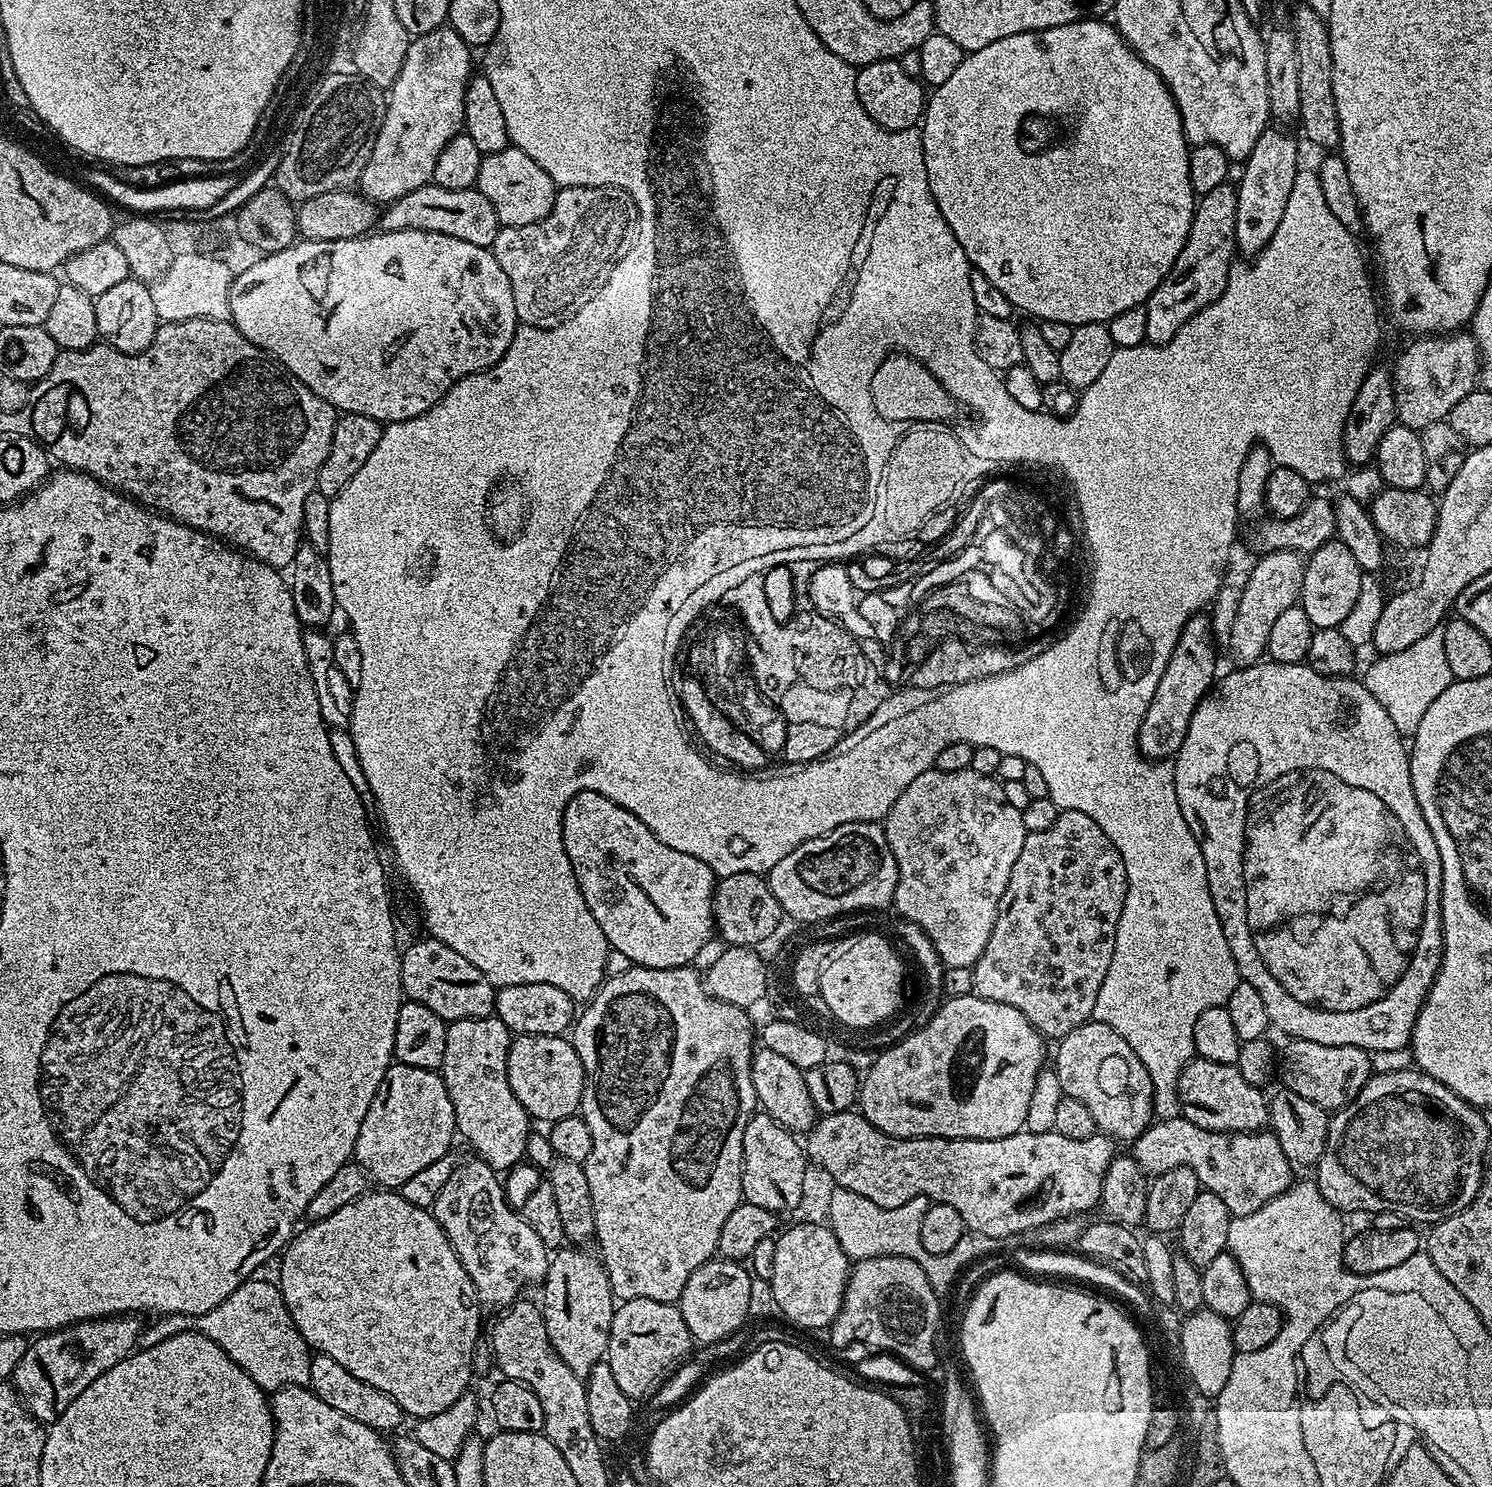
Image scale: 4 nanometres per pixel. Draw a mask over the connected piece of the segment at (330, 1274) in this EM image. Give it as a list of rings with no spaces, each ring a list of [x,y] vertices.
[[[369,1190],[354,1202],[350,1202],[350,1206],[342,1206],[342,1210],[330,1214],[330,1218],[311,1221],[307,1226],[309,1228],[301,1227],[293,1235],[279,1257],[278,1287],[290,1318],[309,1349],[313,1353],[334,1358],[334,1362],[338,1362],[338,1366],[343,1366],[345,1370],[350,1370],[354,1378],[362,1378],[362,1382],[370,1382],[370,1386],[386,1390],[386,1394],[390,1394],[390,1398],[394,1398],[394,1402],[398,1402],[398,1406],[409,1417],[421,1418],[450,1410],[450,1406],[458,1402],[470,1388],[468,1383],[472,1380],[472,1359],[476,1356],[476,1343],[480,1340],[482,1305],[476,1298],[476,1287],[470,1274],[466,1274],[466,1266],[462,1266],[454,1246],[450,1246],[442,1226],[433,1218],[431,1211],[410,1206],[410,1202],[406,1202],[406,1198],[402,1198],[399,1191]]]

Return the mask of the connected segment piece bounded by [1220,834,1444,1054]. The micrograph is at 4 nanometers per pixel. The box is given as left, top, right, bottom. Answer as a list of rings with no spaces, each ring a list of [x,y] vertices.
[[[1434,834],[1429,836],[1412,836],[1412,844],[1416,844],[1416,852],[1420,852],[1420,860],[1424,860],[1424,872],[1428,872],[1428,920],[1424,920],[1424,936],[1420,936],[1420,952],[1416,952],[1416,964],[1412,964],[1412,972],[1396,984],[1396,992],[1384,1000],[1384,1004],[1372,1004],[1372,1008],[1364,1008],[1364,1012],[1344,1012],[1344,1016],[1332,1016],[1332,1012],[1312,1012],[1312,1008],[1304,1008],[1304,1004],[1296,1004],[1292,996],[1284,996],[1284,988],[1270,978],[1270,972],[1264,972],[1264,964],[1260,964],[1260,956],[1256,956],[1256,948],[1252,948],[1252,940],[1248,940],[1248,924],[1244,918],[1221,918],[1220,922],[1242,922],[1242,928],[1230,932],[1226,936],[1236,936],[1238,944],[1230,948],[1240,948],[1242,952],[1233,954],[1236,969],[1240,971],[1243,983],[1254,986],[1258,994],[1262,994],[1262,1002],[1266,1002],[1266,1014],[1271,1027],[1281,1028],[1285,1037],[1305,1040],[1306,1042],[1322,1042],[1322,1046],[1358,1046],[1363,1052],[1373,1054],[1378,1051],[1408,1048],[1412,1039],[1414,1022],[1428,996],[1430,986],[1440,969],[1440,959],[1444,953],[1444,935],[1440,921],[1440,855],[1434,842]]]

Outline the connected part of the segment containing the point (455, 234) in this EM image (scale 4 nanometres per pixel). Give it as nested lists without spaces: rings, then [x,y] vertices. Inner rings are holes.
[[[431,182],[402,198],[393,200],[378,216],[378,228],[382,232],[417,228],[423,232],[450,234],[450,238],[462,238],[462,242],[474,242],[474,246],[487,249],[491,249],[494,238],[498,238],[501,227],[498,214],[494,214],[494,206],[490,206],[486,194],[479,192],[476,187],[446,190]]]

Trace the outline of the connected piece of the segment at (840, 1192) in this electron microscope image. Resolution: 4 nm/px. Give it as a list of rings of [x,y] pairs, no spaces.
[[[836,1188],[833,1193],[828,1200],[826,1220],[832,1233],[838,1238],[842,1250],[848,1255],[849,1261],[855,1262],[875,1256],[910,1258],[924,1267],[926,1278],[937,1296],[944,1298],[947,1297],[948,1291],[953,1291],[958,1280],[957,1265],[938,1262],[937,1257],[926,1254],[926,1250],[922,1250],[920,1231],[922,1230],[922,1218],[930,1203],[927,1198],[924,1196],[910,1198],[906,1206],[883,1208],[870,1202],[870,1198],[862,1198],[862,1194],[854,1194],[845,1188]]]

